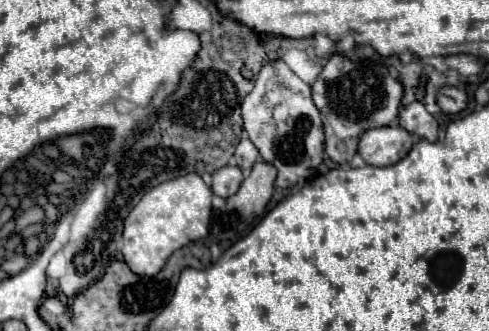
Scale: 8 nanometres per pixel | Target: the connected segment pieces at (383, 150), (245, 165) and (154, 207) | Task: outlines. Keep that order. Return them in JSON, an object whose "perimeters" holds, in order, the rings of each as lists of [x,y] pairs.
{"perimeters":[[[[376,127],[362,133],[358,153],[368,165],[384,167],[404,159],[412,145],[412,135],[402,127]]],[[[242,139],[242,141],[238,143],[238,147],[236,147],[234,157],[236,157],[236,161],[238,161],[238,167],[240,167],[244,173],[248,173],[248,171],[254,167],[254,163],[258,161],[260,153],[258,153],[258,149],[252,145],[250,139]]],[[[196,173],[170,179],[158,187],[152,187],[142,195],[138,205],[124,221],[122,255],[128,267],[144,277],[156,275],[166,259],[180,247],[198,241],[208,235],[212,215],[212,191]]]]}

